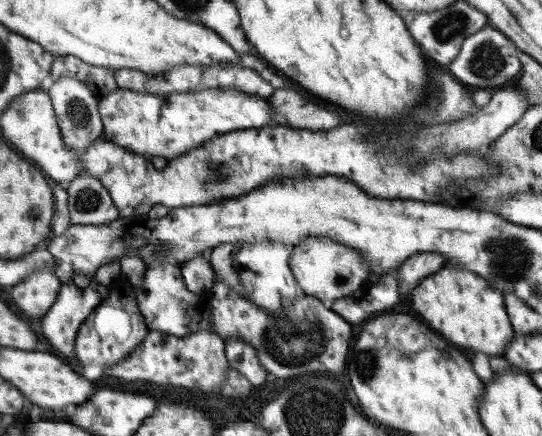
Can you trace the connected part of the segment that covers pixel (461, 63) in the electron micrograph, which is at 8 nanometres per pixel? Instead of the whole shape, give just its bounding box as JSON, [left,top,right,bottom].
[446,26,521,90]

